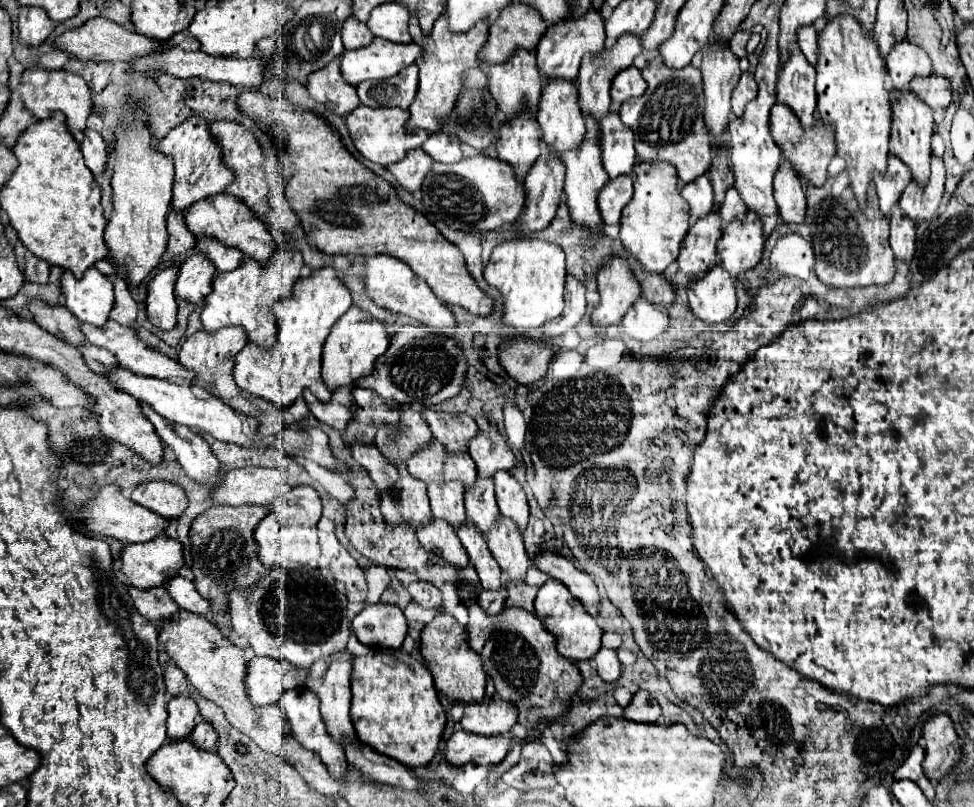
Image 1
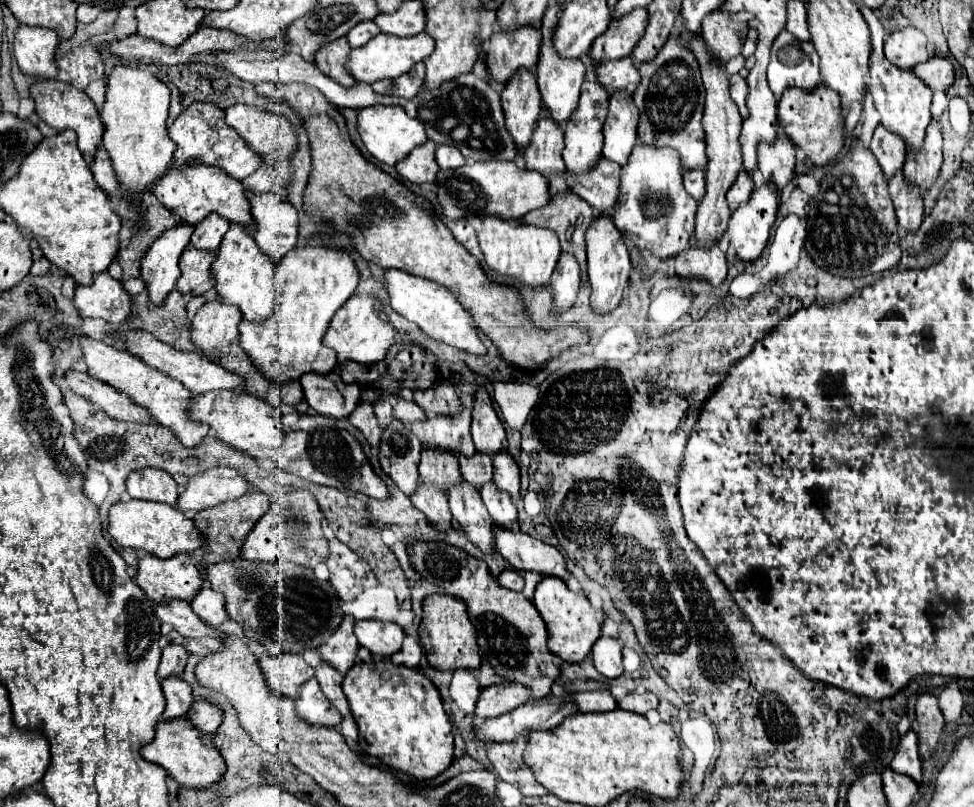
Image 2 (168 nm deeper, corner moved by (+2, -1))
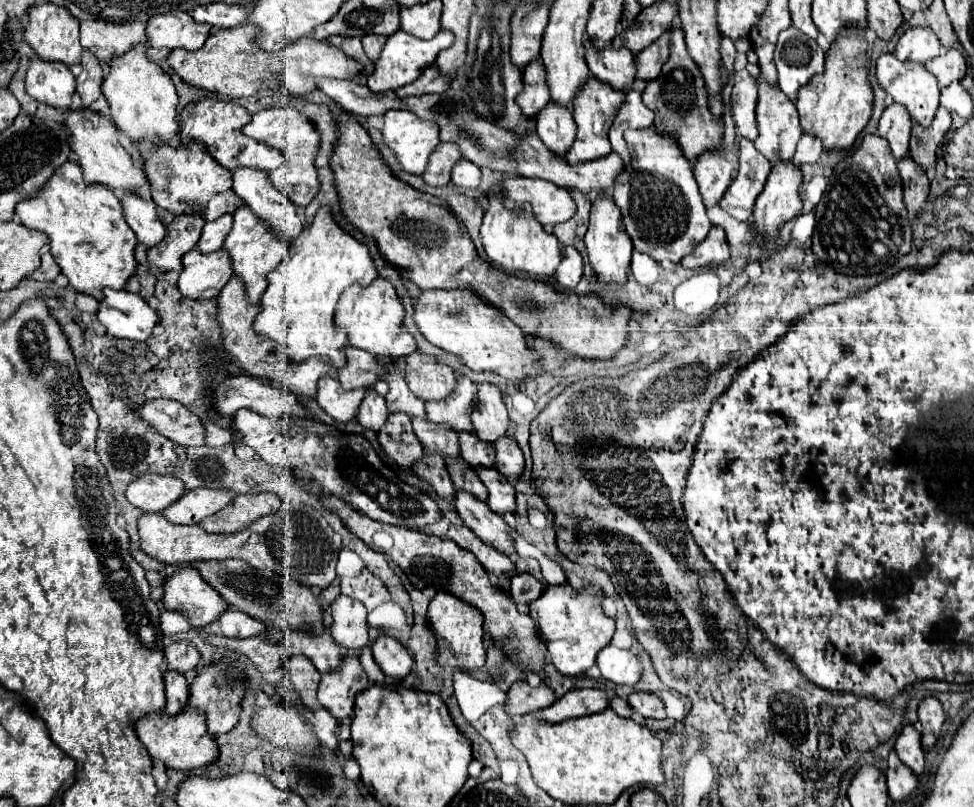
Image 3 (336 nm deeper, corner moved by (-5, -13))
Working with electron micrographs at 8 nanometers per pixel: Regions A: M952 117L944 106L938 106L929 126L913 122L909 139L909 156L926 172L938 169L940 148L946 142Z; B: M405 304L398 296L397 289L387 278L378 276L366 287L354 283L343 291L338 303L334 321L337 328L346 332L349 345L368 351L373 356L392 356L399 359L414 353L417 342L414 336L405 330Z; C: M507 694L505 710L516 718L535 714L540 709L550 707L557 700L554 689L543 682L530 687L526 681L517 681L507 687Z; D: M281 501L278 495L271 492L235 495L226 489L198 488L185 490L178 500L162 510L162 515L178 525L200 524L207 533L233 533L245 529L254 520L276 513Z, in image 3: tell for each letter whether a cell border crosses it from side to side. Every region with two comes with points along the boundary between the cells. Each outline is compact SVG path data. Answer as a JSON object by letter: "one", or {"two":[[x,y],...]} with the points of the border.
{"A":"one","B":"one","C":"one","D":{"two":[[235,495],[229,503],[215,513],[206,516],[199,523]]}}

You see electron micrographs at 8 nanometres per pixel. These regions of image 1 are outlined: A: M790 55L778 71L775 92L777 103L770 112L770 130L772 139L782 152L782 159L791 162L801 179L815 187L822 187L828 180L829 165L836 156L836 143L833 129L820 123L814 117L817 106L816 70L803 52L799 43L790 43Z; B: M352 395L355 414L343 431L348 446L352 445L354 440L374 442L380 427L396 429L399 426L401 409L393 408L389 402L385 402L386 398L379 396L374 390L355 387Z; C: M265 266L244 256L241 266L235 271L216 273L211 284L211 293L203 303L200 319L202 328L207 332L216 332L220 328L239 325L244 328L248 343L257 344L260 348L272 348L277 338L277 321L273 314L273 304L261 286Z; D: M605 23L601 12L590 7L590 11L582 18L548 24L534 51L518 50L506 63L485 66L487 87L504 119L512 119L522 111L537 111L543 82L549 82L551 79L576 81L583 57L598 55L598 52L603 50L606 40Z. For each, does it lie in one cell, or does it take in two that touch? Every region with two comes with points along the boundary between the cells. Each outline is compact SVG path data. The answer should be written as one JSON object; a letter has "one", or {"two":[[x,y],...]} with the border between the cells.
{"A":{"two":[[777,103],[784,103],[795,114],[802,126],[809,127],[816,119]]},"B":"one","C":"one","D":{"two":[[535,50],[535,66],[543,81]]}}

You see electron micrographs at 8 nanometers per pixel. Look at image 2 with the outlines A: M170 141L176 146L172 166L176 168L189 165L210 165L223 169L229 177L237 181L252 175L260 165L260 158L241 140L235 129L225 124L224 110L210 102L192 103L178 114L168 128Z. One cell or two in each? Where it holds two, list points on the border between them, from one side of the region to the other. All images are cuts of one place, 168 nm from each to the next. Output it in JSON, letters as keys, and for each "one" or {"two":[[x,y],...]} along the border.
{"A":"one"}

